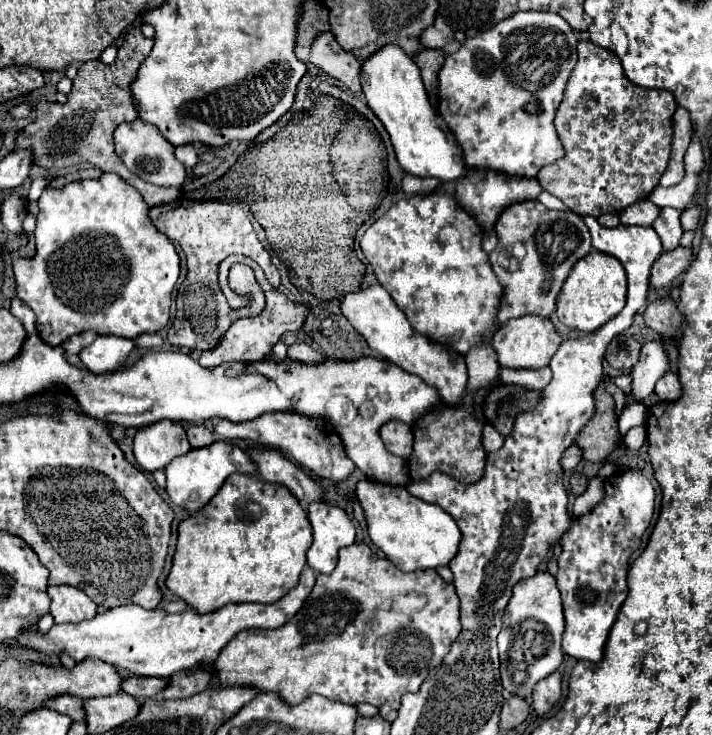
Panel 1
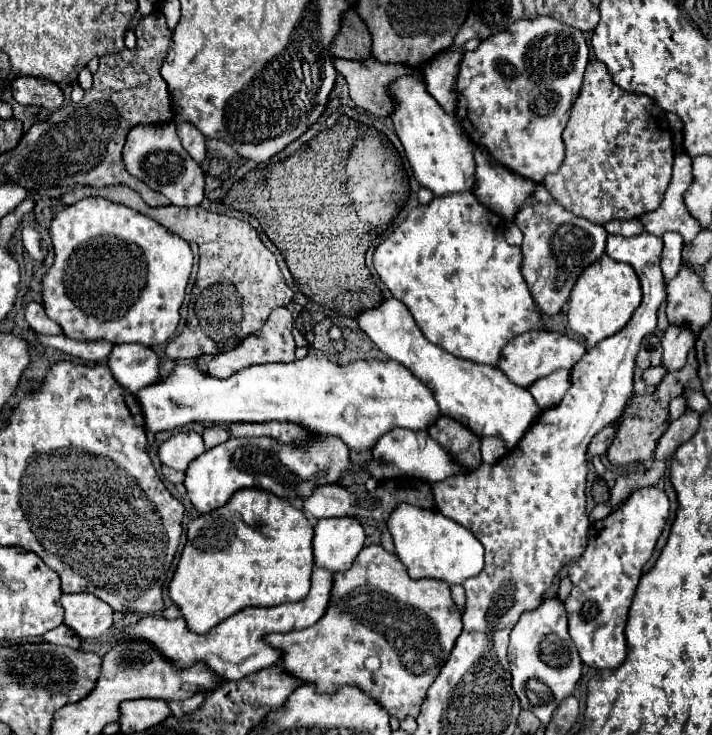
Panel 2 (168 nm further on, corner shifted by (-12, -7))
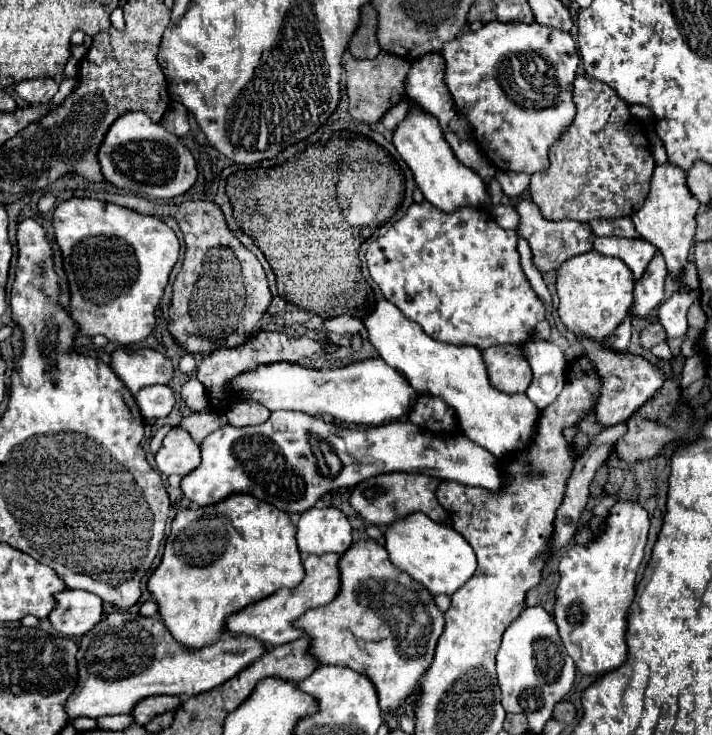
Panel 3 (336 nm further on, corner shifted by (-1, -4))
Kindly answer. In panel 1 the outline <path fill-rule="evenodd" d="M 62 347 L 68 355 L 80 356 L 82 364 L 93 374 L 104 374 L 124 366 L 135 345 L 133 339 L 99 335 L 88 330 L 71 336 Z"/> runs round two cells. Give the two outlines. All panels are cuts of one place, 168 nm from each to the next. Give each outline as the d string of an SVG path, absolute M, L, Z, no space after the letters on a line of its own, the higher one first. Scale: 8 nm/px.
M90 330L87 332L81 332L80 334L75 334L75 336L68 338L68 340L63 343L62 347L68 355L77 355L82 348L89 346L92 341L96 340L98 335L99 334L96 334L96 332Z
M98 335L96 340L82 348L77 355L87 370L93 374L104 374L124 366L128 354L134 347L133 339Z

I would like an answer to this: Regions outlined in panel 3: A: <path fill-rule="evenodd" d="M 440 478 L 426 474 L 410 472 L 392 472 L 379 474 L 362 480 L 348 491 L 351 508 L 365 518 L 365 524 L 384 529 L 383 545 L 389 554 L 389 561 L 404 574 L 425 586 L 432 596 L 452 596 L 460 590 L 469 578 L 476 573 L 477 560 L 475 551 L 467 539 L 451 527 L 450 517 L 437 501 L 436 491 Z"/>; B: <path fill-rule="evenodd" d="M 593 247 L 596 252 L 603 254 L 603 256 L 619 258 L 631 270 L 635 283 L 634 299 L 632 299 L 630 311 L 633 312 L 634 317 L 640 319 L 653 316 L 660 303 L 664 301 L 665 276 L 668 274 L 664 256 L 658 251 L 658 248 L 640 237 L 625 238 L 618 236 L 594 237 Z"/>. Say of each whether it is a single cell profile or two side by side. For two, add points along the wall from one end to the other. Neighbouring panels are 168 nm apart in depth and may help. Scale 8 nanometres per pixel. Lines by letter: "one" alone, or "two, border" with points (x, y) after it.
A: two, border (450, 525), (435, 521), (422, 512), (409, 512), (383, 528)
B: two, border (658, 251), (652, 256), (644, 272), (635, 282)

